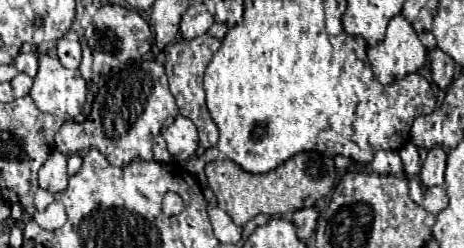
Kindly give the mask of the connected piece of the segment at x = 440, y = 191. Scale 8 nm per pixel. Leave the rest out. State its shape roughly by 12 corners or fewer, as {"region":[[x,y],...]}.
{"region":[[445,187],[425,189],[423,207],[437,215],[447,207]]}

